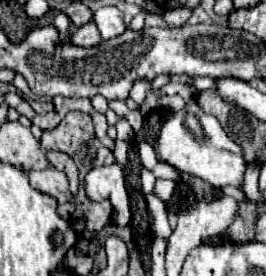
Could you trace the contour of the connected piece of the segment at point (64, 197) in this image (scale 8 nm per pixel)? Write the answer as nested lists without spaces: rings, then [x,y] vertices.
[[[53,166],[47,168],[47,170],[41,170],[41,172],[31,170],[31,172],[27,172],[27,176],[29,176],[33,188],[57,198],[59,204],[67,204],[71,200],[67,176],[63,172],[59,172],[59,170],[55,170]]]

